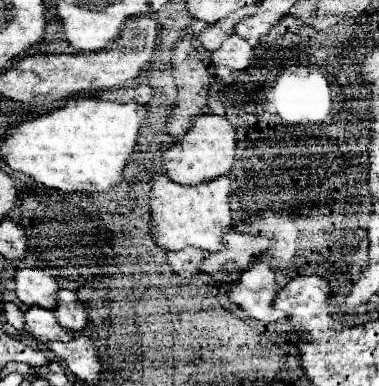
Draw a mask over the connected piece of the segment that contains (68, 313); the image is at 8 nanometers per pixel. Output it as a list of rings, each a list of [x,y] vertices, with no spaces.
[[[61,290],[61,292],[57,292],[57,308],[53,312],[57,316],[57,324],[77,332],[77,330],[83,330],[83,326],[87,324],[89,308],[87,308],[87,304],[81,304],[77,300],[75,292]]]

